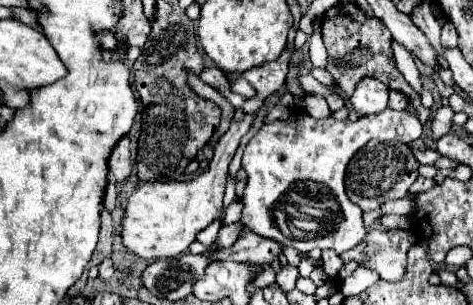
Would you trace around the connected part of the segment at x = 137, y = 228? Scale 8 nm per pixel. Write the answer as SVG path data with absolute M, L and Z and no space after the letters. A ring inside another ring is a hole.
M252 112L244 114L242 120L230 122L230 128L214 144L214 158L208 172L188 182L144 182L130 194L122 218L122 242L130 252L146 260L174 258L178 254L184 254L194 242L196 234L220 216L228 164L240 144L240 138L250 130L256 116L258 112Z

